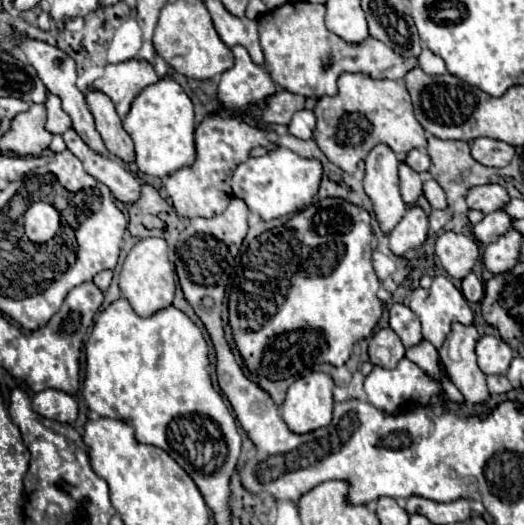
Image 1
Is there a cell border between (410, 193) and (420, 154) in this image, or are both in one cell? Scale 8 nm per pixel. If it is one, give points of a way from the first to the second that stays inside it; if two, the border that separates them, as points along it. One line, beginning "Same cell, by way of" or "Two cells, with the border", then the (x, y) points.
Two cells, with the border (404, 157), (405, 160), (408, 162), (408, 165), (410, 165), (410, 167), (412, 167), (414, 171), (417, 171), (418, 173), (425, 175)

